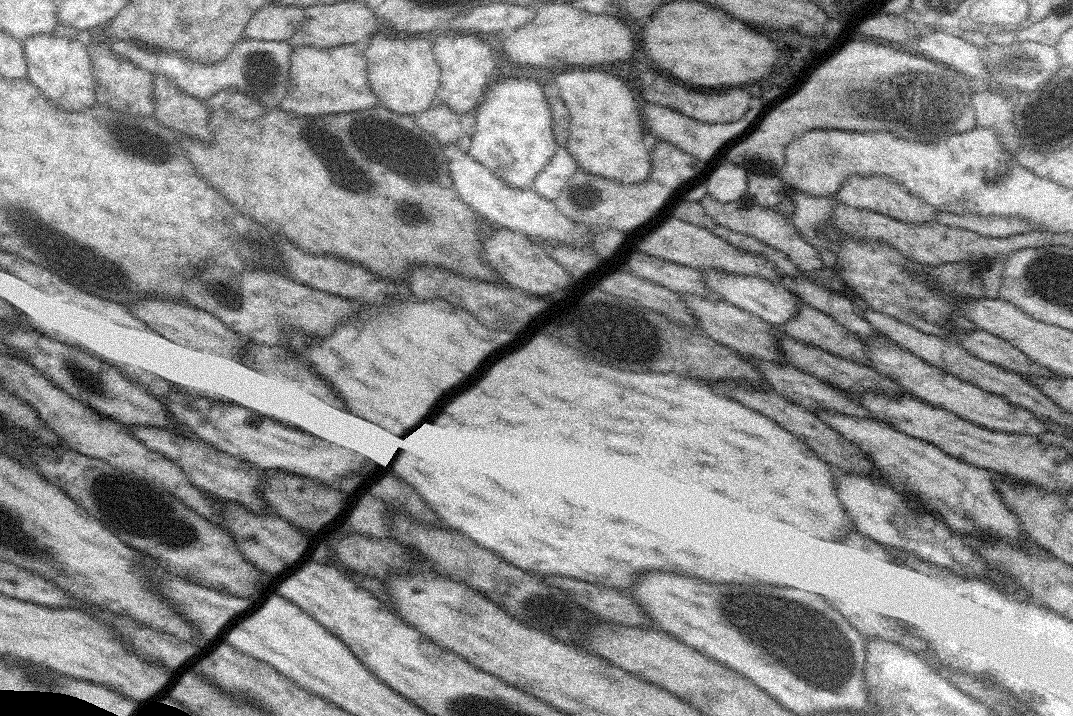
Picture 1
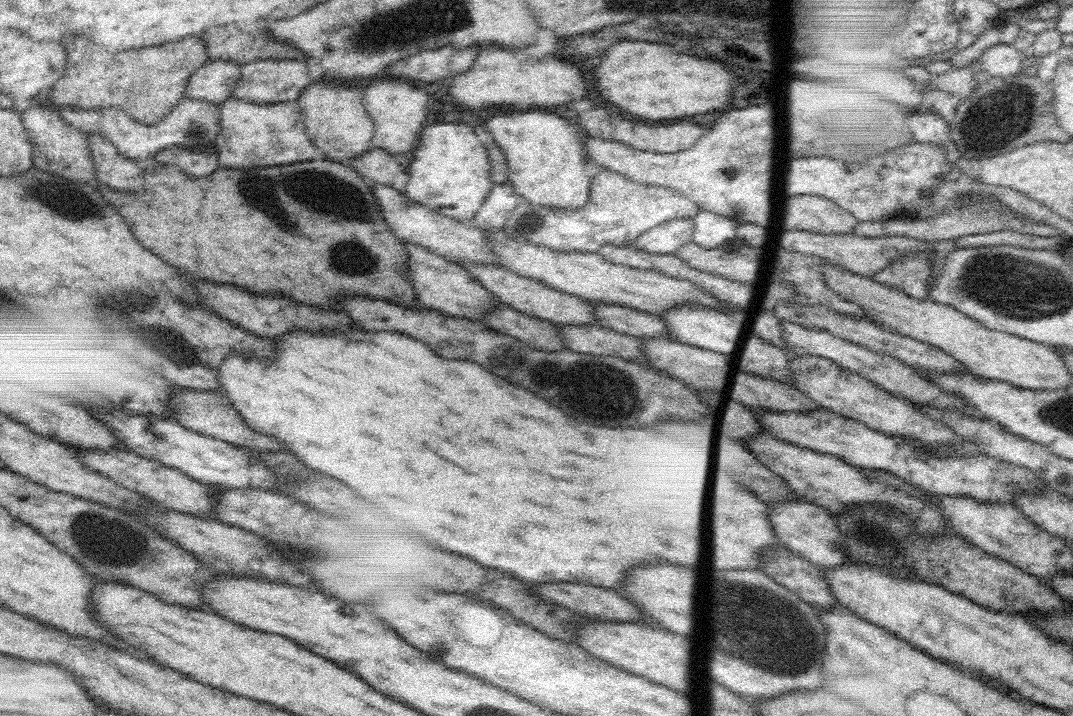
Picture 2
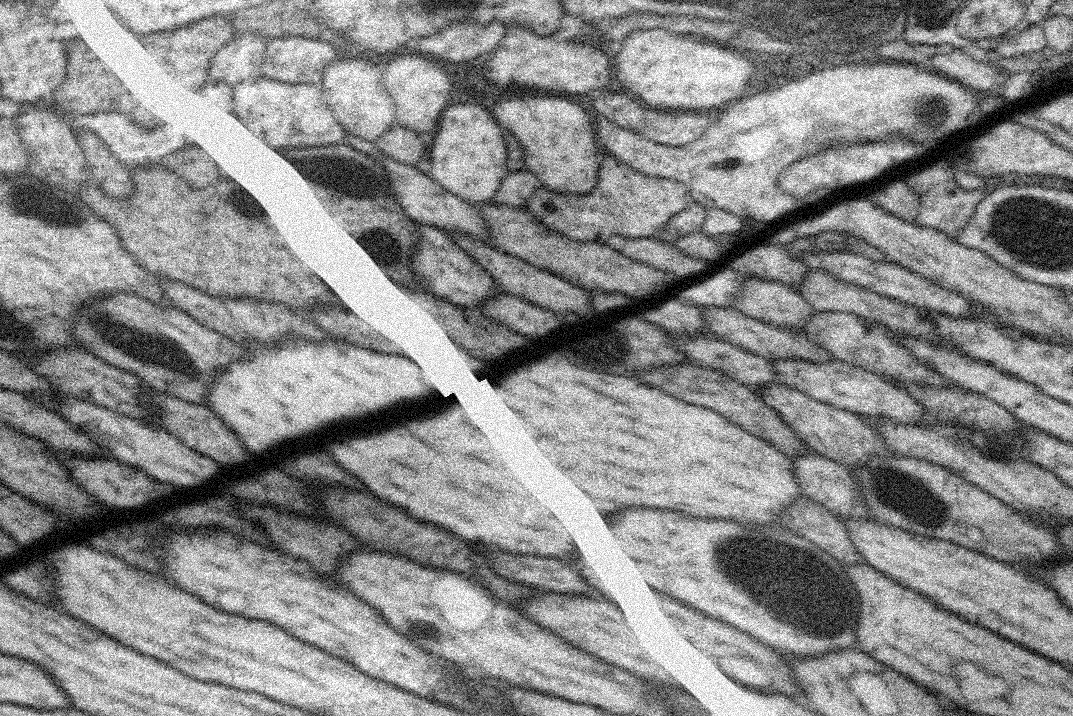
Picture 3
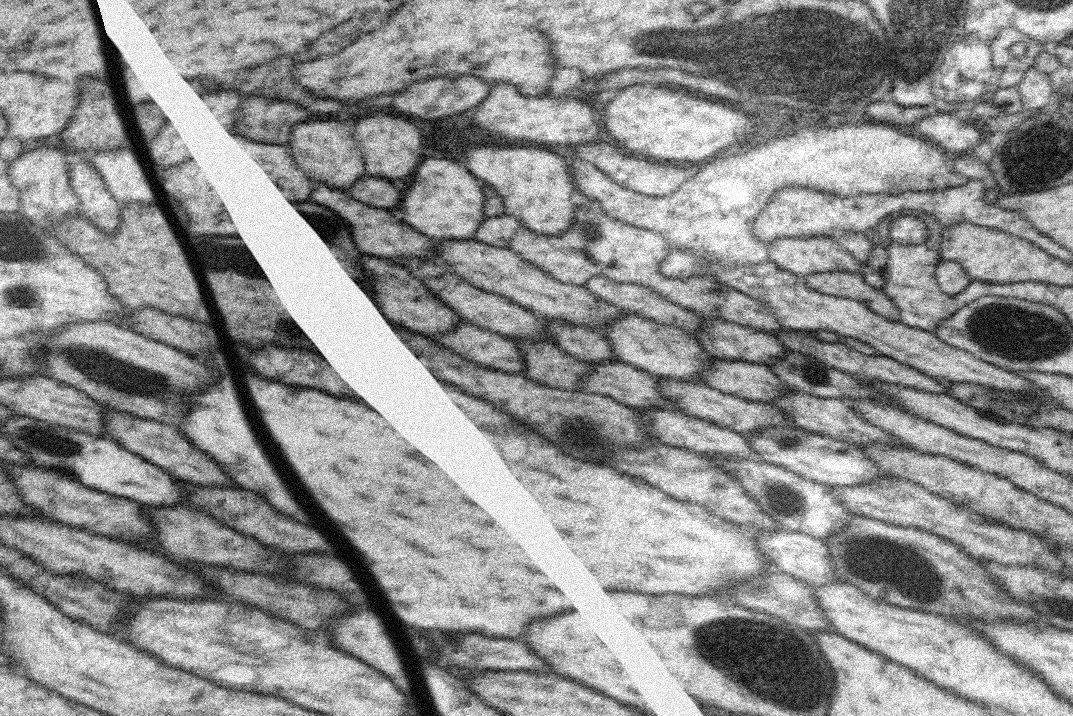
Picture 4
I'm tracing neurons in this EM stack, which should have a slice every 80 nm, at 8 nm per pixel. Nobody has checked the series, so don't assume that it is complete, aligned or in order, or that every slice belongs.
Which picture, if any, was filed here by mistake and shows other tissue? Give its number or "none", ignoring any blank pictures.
none

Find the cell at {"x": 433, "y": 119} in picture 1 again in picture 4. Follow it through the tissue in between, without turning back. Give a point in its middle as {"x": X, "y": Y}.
{"x": 377, "y": 192}

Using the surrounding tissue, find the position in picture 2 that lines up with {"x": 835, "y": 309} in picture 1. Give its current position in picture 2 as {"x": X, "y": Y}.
{"x": 775, "y": 337}

